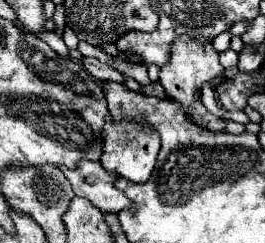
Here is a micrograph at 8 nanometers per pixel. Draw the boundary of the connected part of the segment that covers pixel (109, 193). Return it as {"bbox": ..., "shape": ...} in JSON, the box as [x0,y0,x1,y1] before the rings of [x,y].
{"bbox":[62,160,132,214],"shape":[[[80,160],[78,168],[68,170],[62,168],[64,176],[70,180],[74,194],[88,198],[96,208],[100,208],[104,214],[106,212],[120,212],[132,202],[114,188],[116,176],[106,172],[100,162],[96,160]]]}

